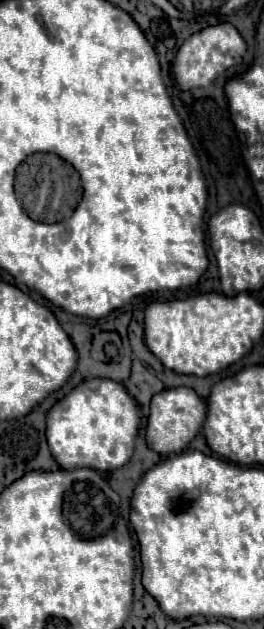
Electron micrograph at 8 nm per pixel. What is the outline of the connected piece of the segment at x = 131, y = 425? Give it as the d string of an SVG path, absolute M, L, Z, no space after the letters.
M89 379L75 387L63 401L47 413L47 443L61 469L89 467L113 471L123 467L133 455L139 431L139 413L133 397L123 385L109 379Z

